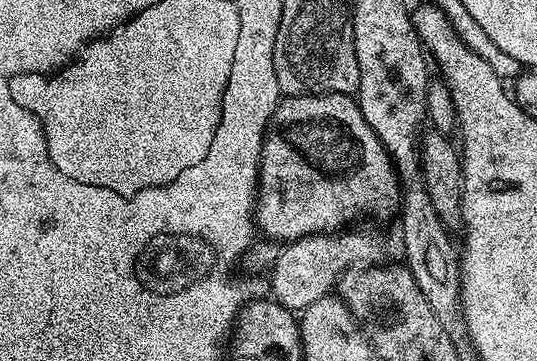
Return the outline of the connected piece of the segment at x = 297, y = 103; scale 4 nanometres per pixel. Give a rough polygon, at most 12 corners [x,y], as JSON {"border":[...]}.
{"border":[[289,95],[267,123],[255,226],[338,233],[400,207],[352,96]]}

